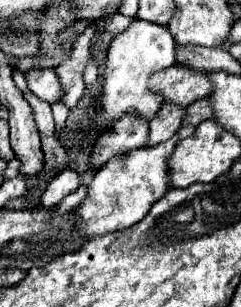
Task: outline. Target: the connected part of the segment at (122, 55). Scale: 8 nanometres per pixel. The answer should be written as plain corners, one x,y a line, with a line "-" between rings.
135,21
133,25
129,25
129,29
125,29
123,33
119,33
107,51
107,61
105,61
105,79
103,79
103,91
95,103
95,117
93,119
81,119
81,123
77,125
77,131
81,135
101,135
109,129
115,127
115,123
127,115
129,111
137,111
139,117
143,117
145,121
153,119
153,115
159,111
161,107
161,95
153,95
147,87
149,75
153,75
155,71
163,71
167,67
171,67
175,63
175,41
169,33
167,27
161,25
153,25
149,21

